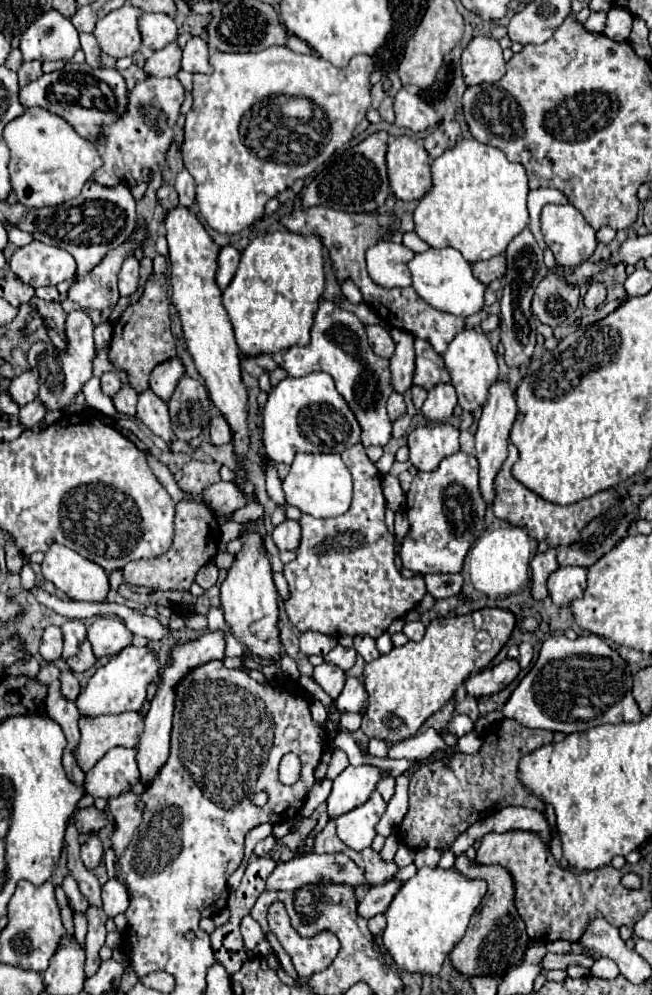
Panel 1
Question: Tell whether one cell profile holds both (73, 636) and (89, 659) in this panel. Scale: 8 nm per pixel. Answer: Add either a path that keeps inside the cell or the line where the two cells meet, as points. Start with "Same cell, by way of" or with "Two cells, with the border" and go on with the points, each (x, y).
Two cells, with the border (63, 662), (66, 659), (69, 659), (70, 657), (76, 655), (76, 653), (78, 653), (78, 651), (80, 650), (82, 643), (85, 640), (87, 640)

